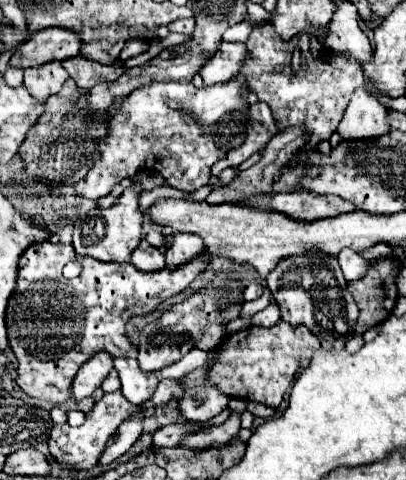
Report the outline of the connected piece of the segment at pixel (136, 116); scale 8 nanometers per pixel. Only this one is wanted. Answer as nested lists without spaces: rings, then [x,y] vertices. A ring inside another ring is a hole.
[[[237,79],[223,83],[223,85],[203,87],[203,89],[197,89],[193,83],[149,83],[141,89],[135,89],[129,95],[129,99],[121,105],[121,109],[113,113],[109,121],[109,133],[103,139],[103,143],[99,143],[101,161],[89,169],[83,181],[79,181],[79,185],[75,187],[75,193],[85,199],[99,199],[111,193],[111,189],[119,185],[123,179],[129,179],[137,171],[143,171],[143,169],[157,169],[157,173],[165,177],[167,185],[175,189],[181,189],[181,191],[201,189],[203,185],[209,183],[211,165],[219,161],[221,157],[225,157],[229,149],[243,145],[247,139],[245,129],[253,125],[249,119],[245,119],[249,111],[249,103],[243,97],[243,89],[245,87]],[[167,101],[185,105],[185,111],[171,109]]]

